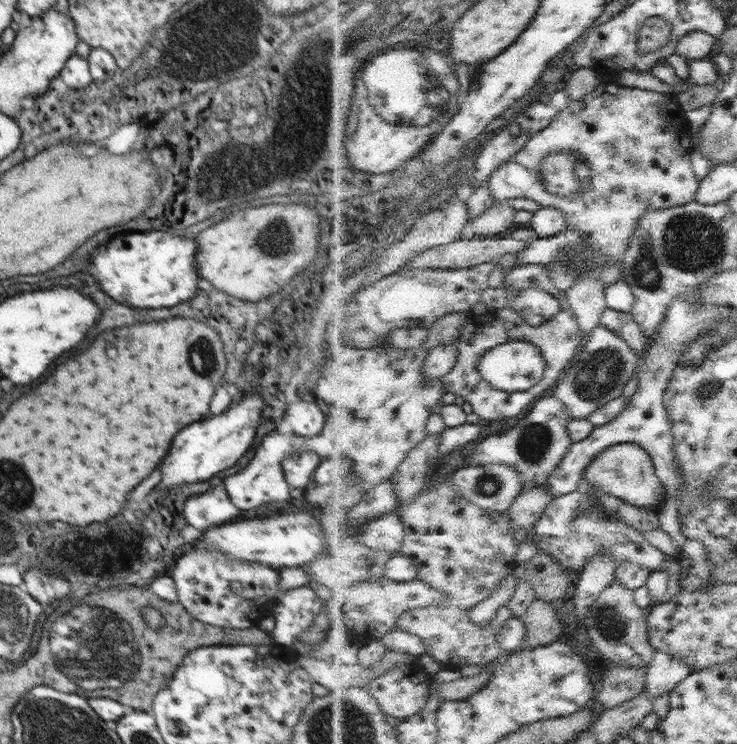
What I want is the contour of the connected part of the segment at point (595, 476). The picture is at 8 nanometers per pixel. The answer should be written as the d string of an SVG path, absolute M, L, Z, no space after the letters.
M635 442L614 444L612 448L599 454L587 468L585 482L591 482L602 493L610 493L624 500L652 511L659 511L666 502L667 486L660 478L655 460L643 445Z

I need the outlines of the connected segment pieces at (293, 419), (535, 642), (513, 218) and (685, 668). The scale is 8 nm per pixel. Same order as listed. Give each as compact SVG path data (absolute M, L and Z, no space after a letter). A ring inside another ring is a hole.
M300 400L286 406L285 420L292 426L292 434L300 440L310 439L322 432L325 417L317 403Z
M537 599L523 617L528 627L528 642L521 650L538 648L558 641L562 634L562 622L558 618L558 610L542 599Z
M512 200L497 202L487 209L483 215L473 219L472 225L477 236L503 236L517 222L518 210L514 208Z
M656 648L656 650L654 663L649 667L645 688L654 701L656 698L674 691L680 683L695 673L690 663L676 659L660 648Z

